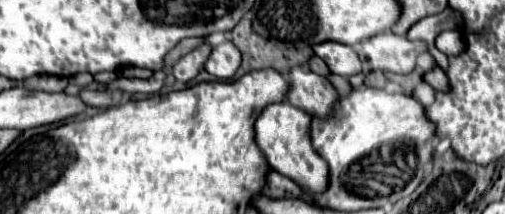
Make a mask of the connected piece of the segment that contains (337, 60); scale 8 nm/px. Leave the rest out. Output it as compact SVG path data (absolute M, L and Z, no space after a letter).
M322 42L314 46L314 54L320 56L330 72L340 74L340 76L352 76L362 72L362 64L354 52L354 48L338 44L338 42Z

